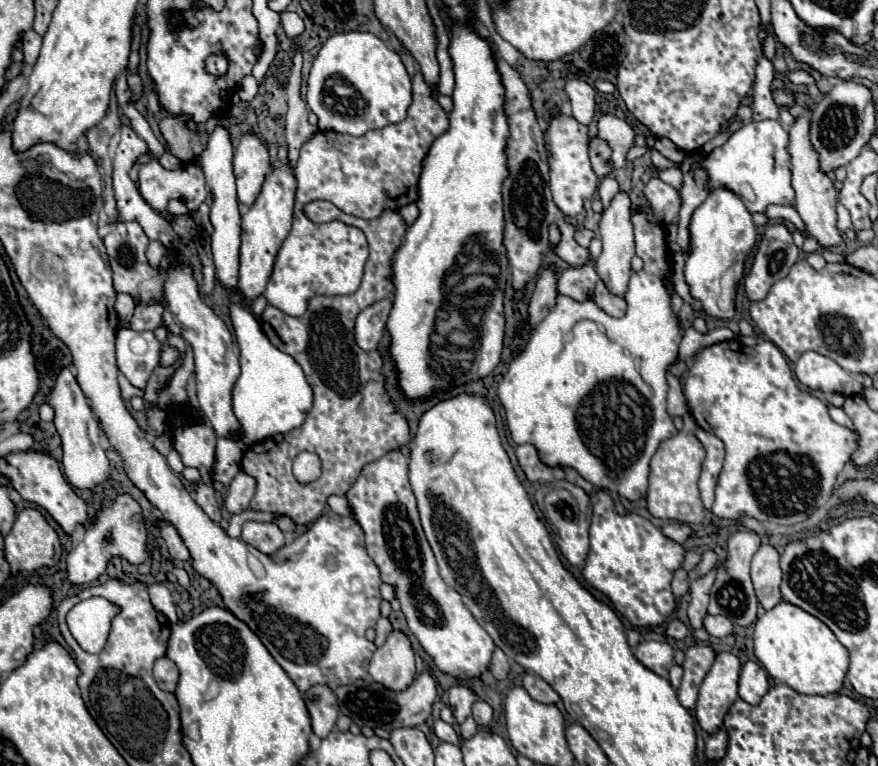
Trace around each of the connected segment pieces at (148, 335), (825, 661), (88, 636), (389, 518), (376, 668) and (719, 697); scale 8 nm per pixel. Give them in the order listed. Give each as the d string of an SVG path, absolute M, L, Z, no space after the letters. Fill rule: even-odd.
M118 329L116 333L116 365L128 381L146 389L148 377L160 361L160 343L152 331Z
M780 601L774 609L758 617L754 625L754 653L772 679L804 695L838 693L848 671L848 651L828 625L788 601Z
M90 597L74 605L66 617L72 637L88 653L98 653L108 637L110 621L118 607L102 597Z
M394 449L392 453L386 453L380 457L380 461L364 465L362 473L354 481L354 485L348 489L346 499L350 503L350 509L354 513L354 519L360 523L364 535L366 535L366 549L374 563L378 565L382 573L382 581L394 585L396 597L400 601L402 613L406 615L408 627L414 633L414 637L420 641L420 645L426 649L426 653L434 659L436 667L444 673L450 673L454 677L478 677L486 665L490 663L492 651L496 649L492 637L486 633L486 629L480 627L480 623L472 617L468 607L462 603L462 597L456 589L452 589L438 573L438 565L434 559L434 553L424 537L416 499L408 483L408 459L402 455L400 449Z
M392 631L382 647L370 659L368 673L392 691L404 691L416 673L416 657L412 643L404 631Z
M718 653L706 679L700 685L696 701L696 721L706 735L714 735L724 725L728 709L738 699L740 661L732 653Z

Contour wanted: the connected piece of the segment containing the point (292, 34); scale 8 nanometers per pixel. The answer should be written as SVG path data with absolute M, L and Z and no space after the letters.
M282 11L282 13L280 13L280 19L282 19L282 27L284 27L286 35L288 35L292 41L298 39L298 37L304 33L304 21L302 21L296 13L292 13L292 11Z

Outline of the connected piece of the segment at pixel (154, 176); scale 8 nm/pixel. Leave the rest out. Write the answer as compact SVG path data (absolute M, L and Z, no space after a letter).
M151 160L138 171L138 187L142 197L158 215L164 215L170 199L184 197L184 203L190 211L198 209L206 199L206 183L198 165L166 171L158 160Z

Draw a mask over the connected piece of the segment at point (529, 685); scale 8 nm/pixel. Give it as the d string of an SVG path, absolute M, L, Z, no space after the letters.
M524 673L522 685L534 701L540 701L540 703L558 703L560 701L560 695L544 679L540 679L534 673Z

